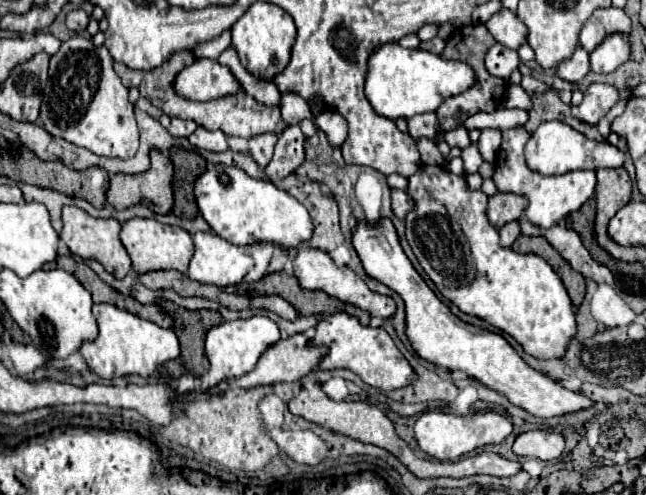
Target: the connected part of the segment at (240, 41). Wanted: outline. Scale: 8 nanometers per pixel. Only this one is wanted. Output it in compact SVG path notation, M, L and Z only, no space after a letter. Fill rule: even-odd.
M253 3L243 17L231 27L233 33L233 47L243 63L243 67L259 77L259 79L273 79L279 71L285 69L291 57L291 45L295 41L295 23L291 15L287 15L281 7L275 7L275 3Z

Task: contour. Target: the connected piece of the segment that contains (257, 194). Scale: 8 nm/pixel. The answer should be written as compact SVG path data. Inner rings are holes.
M211 165L195 179L193 193L203 219L219 237L227 239L229 243L249 245L255 241L273 241L281 243L285 249L291 249L299 243L305 243L313 233L309 211L293 195L277 189L271 181L249 177L237 167Z

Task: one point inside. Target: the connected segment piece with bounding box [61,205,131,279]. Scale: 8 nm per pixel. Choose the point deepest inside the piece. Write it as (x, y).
(87, 237)

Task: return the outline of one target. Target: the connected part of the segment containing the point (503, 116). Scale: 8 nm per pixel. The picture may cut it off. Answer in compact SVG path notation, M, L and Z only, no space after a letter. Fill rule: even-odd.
M499 107L491 113L479 111L479 115L471 115L471 119L467 119L467 123L463 123L463 127L467 131L475 131L475 129L479 129L479 131L483 131L483 129L505 131L505 129L519 127L519 125L525 125L525 123L527 123L527 111Z

